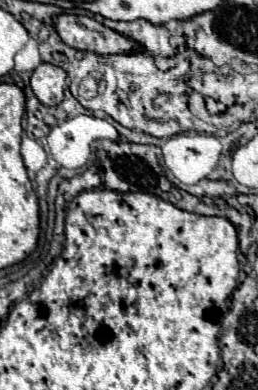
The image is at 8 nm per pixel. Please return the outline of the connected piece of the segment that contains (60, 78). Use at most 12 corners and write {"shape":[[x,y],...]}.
{"shape":[[40,63],[32,75],[34,95],[44,105],[64,99],[66,71]]}

